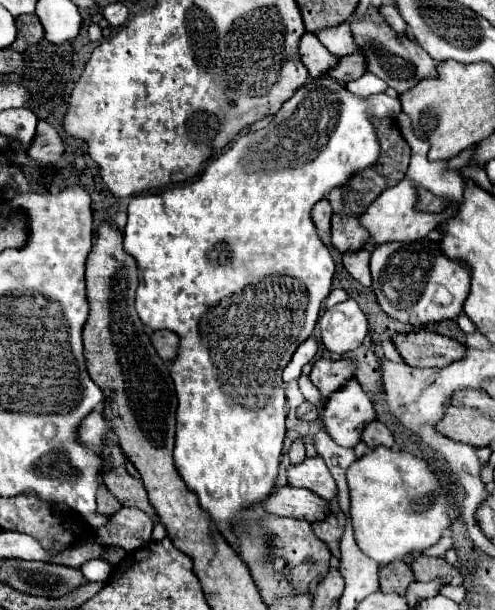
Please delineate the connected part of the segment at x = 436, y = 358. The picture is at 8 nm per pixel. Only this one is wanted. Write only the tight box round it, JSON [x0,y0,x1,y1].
[393,329,467,367]

